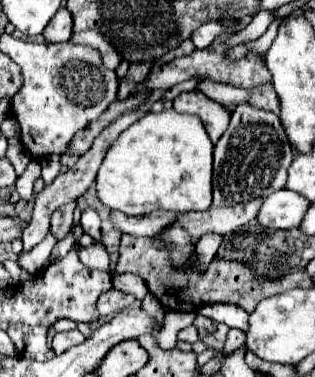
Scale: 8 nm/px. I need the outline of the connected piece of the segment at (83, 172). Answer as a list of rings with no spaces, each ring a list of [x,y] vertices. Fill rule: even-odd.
[[[152,91],[150,93],[150,101],[146,103],[146,105],[142,105],[138,111],[134,111],[134,113],[124,113],[122,117],[118,117],[112,125],[108,125],[108,129],[104,129],[98,137],[96,137],[96,141],[92,143],[92,147],[90,147],[90,151],[88,153],[84,153],[78,161],[76,161],[76,165],[68,171],[68,173],[60,173],[50,185],[44,185],[44,189],[38,193],[38,197],[36,197],[36,205],[34,205],[34,211],[32,211],[32,219],[30,219],[30,223],[28,223],[28,229],[24,229],[24,235],[22,235],[22,243],[24,243],[24,251],[28,251],[28,249],[32,249],[34,245],[38,245],[46,235],[48,235],[48,231],[50,231],[50,217],[52,217],[52,213],[60,207],[60,205],[66,205],[68,201],[76,201],[92,183],[94,183],[94,179],[96,179],[96,173],[98,173],[98,169],[100,169],[100,161],[104,159],[104,153],[110,149],[110,145],[112,145],[112,141],[126,129],[126,127],[130,127],[134,121],[138,121],[140,117],[144,117],[148,111],[150,111],[150,107],[152,107],[152,103],[154,101],[158,101],[158,99],[162,99],[162,91]]]

